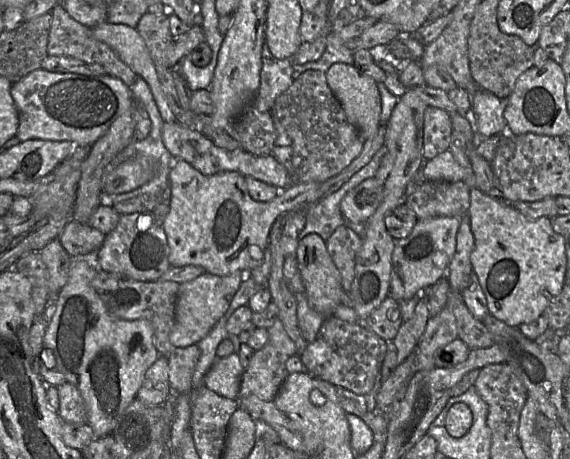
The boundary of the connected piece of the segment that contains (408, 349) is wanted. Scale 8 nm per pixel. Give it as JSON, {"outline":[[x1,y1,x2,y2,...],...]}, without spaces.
{"outline":[[427,289,420,290,423,292,422,296,424,297,419,299,413,316,401,324,392,340,396,347,397,365,403,363,416,350,419,340,425,331,427,321,430,318,426,299]]}

